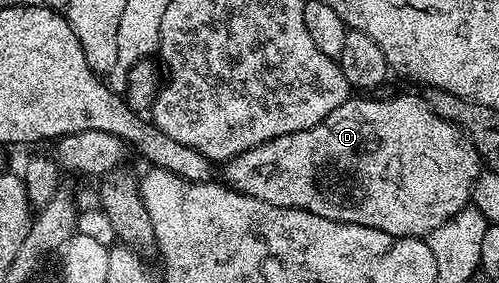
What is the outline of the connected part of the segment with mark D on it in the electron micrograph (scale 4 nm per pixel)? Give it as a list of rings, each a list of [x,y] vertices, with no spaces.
[[[391,96],[388,100],[367,100],[371,98],[349,98],[337,110],[333,110],[317,126],[309,130],[301,130],[293,134],[285,134],[257,146],[253,150],[245,150],[226,161],[221,168],[221,176],[227,187],[234,192],[245,194],[249,198],[257,198],[261,202],[269,202],[269,206],[281,206],[282,208],[296,208],[297,210],[309,210],[309,214],[321,214],[321,218],[333,218],[333,222],[345,222],[357,226],[369,226],[381,230],[385,234],[394,236],[418,236],[426,238],[431,235],[437,226],[444,224],[449,218],[453,218],[465,207],[472,203],[475,184],[481,175],[481,161],[479,152],[475,149],[475,143],[468,138],[467,133],[453,122],[445,122],[427,105],[426,99],[419,96]]]

